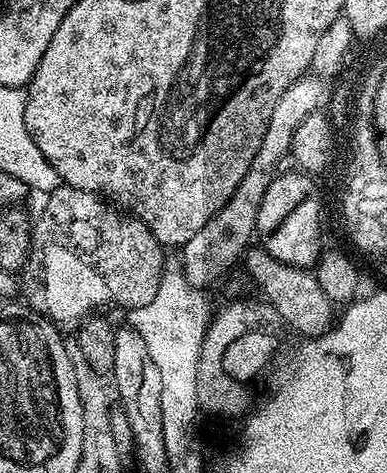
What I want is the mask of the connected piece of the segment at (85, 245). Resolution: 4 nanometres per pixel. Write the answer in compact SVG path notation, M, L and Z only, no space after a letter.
M60 186L56 191L49 193L47 200L50 201L47 202L46 209L42 212L42 217L40 217L39 220L37 217L36 223L32 228L30 249L34 251L34 260L28 257L26 259L26 266L20 273L20 292L24 297L25 303L52 321L61 322L61 320L74 320L73 322L78 322L83 318L89 317L95 310L102 310L105 304L119 304L120 307L126 308L125 310L133 310L144 306L148 302L152 302L152 298L156 298L156 290L160 286L164 269L167 267L167 265L165 266L166 256L162 253L165 252L164 245L154 237L152 230L148 230L148 226L144 226L142 220L133 214L127 214L125 211L119 210L113 203L103 199L99 193L85 192L79 188Z

